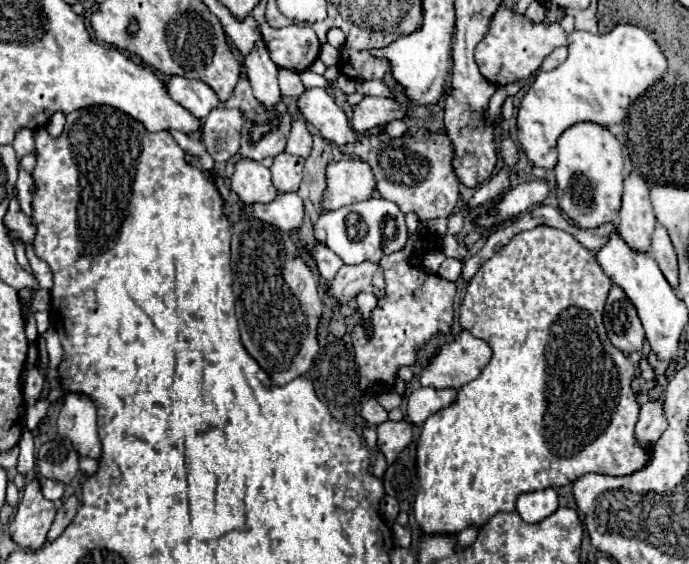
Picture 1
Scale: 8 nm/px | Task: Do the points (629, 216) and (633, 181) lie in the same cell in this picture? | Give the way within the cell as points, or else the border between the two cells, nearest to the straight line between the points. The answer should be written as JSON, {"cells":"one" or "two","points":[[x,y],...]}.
{"cells":"one","points":[[629,199]]}

